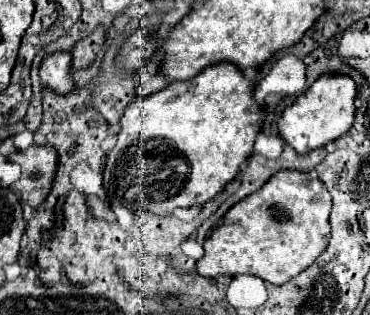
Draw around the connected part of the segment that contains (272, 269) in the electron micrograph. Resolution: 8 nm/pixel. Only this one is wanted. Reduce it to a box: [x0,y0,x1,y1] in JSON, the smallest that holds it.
[196,169,332,285]

